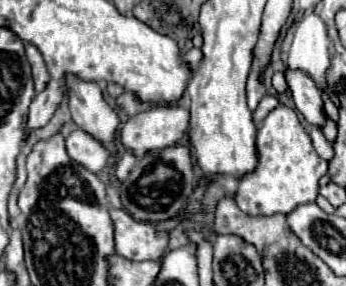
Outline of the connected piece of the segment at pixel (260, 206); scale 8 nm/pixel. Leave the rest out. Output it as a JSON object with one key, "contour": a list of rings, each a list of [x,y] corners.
{"contour":[[[278,106],[264,118],[256,146],[258,168],[240,180],[236,192],[236,204],[242,212],[250,216],[270,216],[278,212],[290,214],[296,206],[316,200],[318,180],[326,174],[328,162],[316,154],[308,132],[302,128],[292,108]]]}

